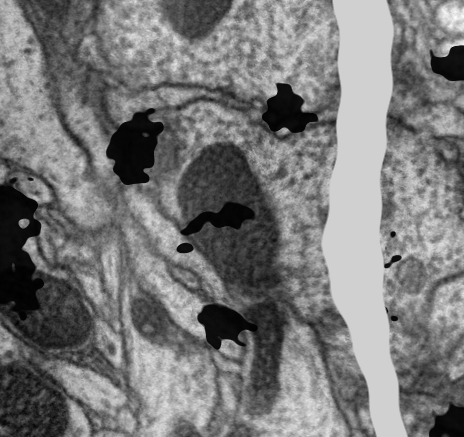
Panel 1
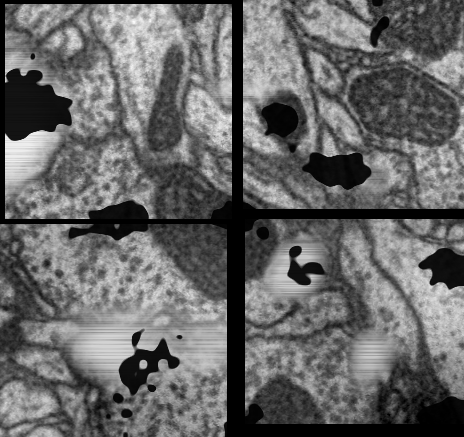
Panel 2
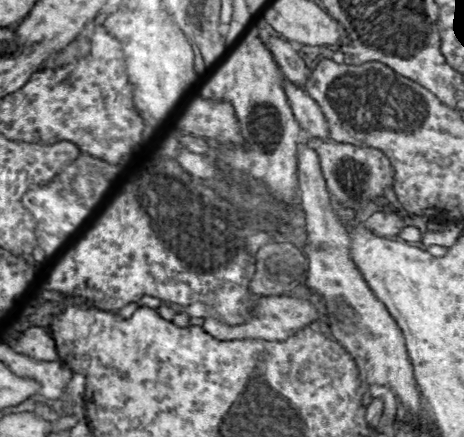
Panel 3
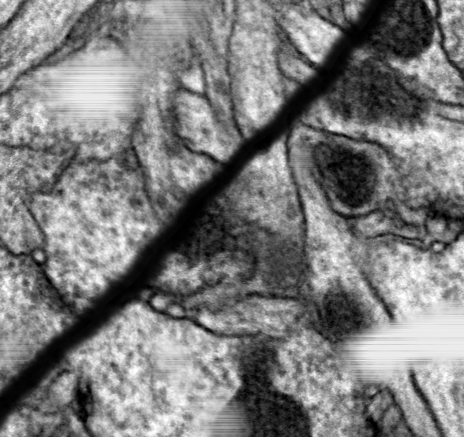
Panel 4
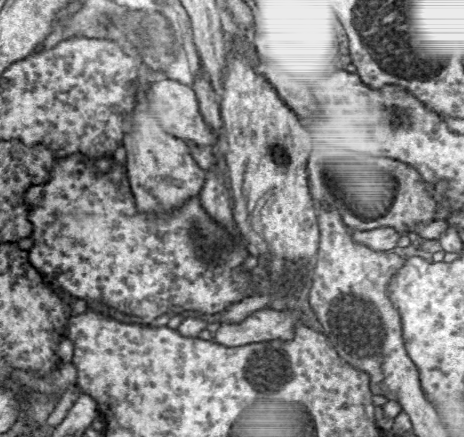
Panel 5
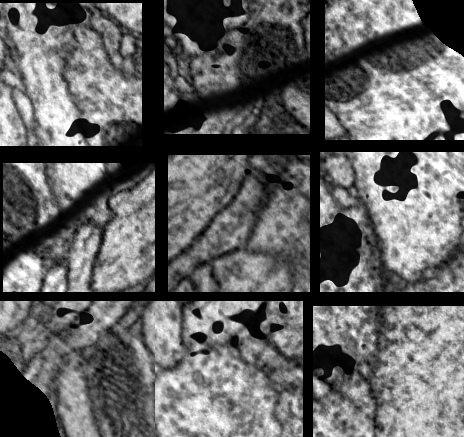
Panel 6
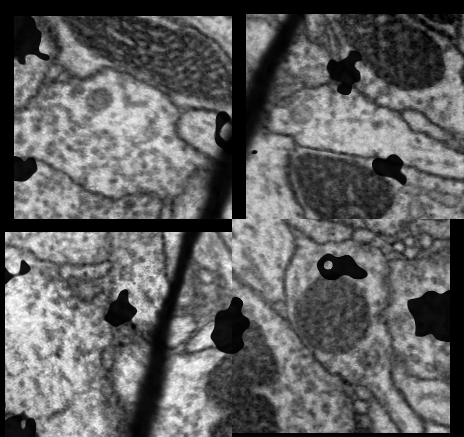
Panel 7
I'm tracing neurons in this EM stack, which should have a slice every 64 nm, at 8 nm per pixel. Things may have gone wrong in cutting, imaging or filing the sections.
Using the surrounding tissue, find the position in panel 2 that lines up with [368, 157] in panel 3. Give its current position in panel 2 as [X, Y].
[394, 159]

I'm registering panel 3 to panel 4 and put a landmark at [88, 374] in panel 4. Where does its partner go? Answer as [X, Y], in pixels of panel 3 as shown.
[92, 380]

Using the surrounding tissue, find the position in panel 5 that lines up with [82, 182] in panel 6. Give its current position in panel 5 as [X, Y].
[387, 126]

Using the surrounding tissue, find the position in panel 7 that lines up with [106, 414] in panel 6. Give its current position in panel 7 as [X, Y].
[166, 33]

